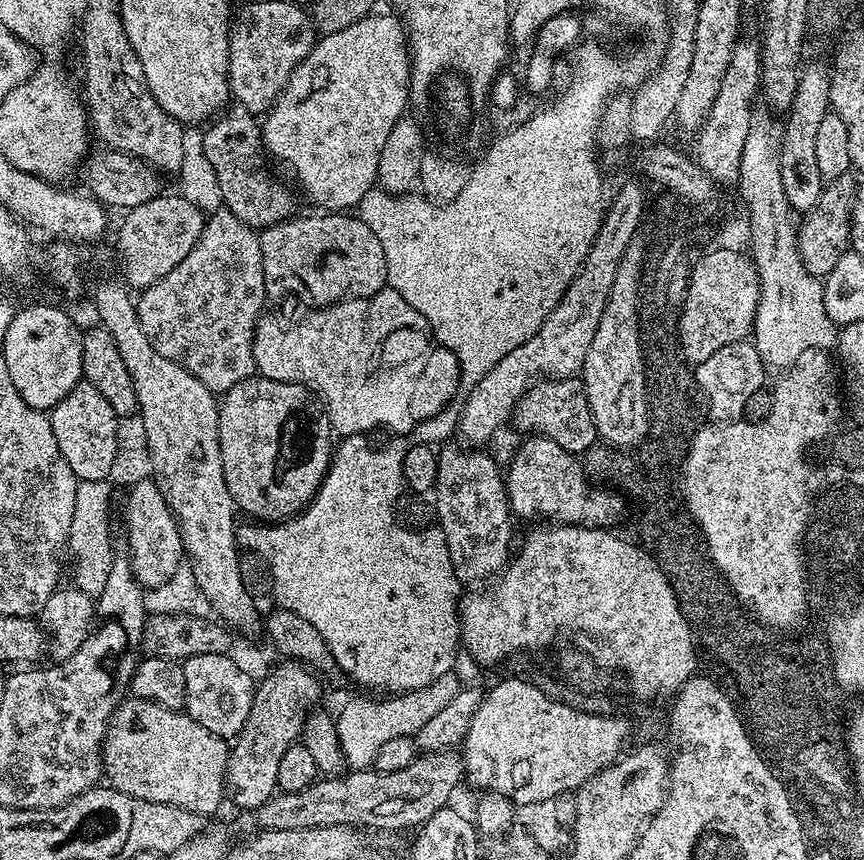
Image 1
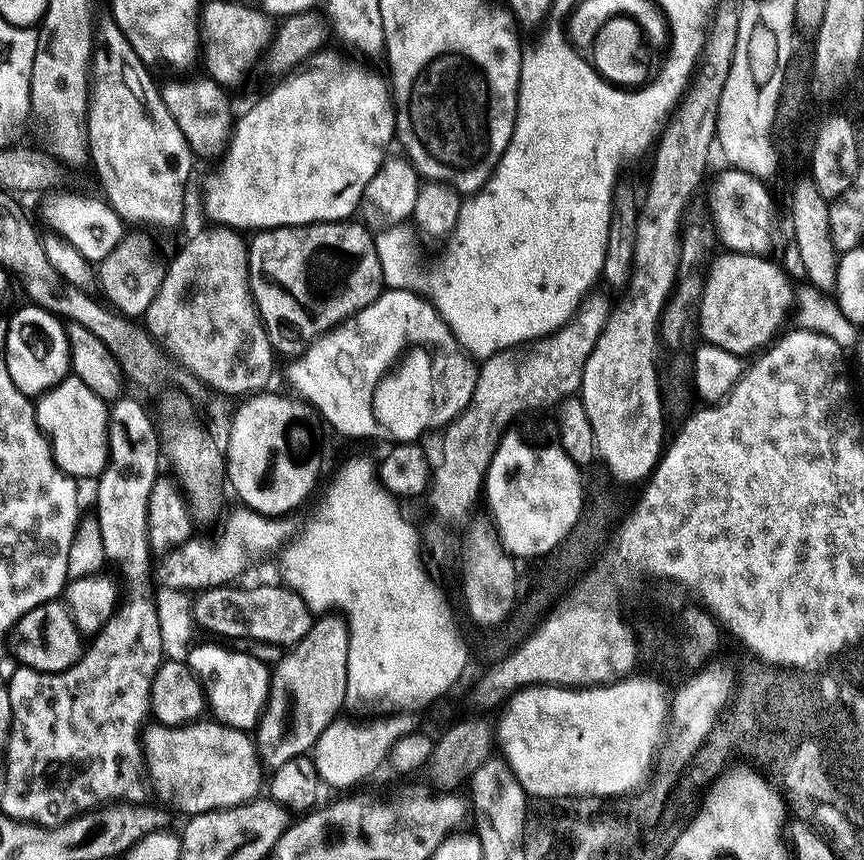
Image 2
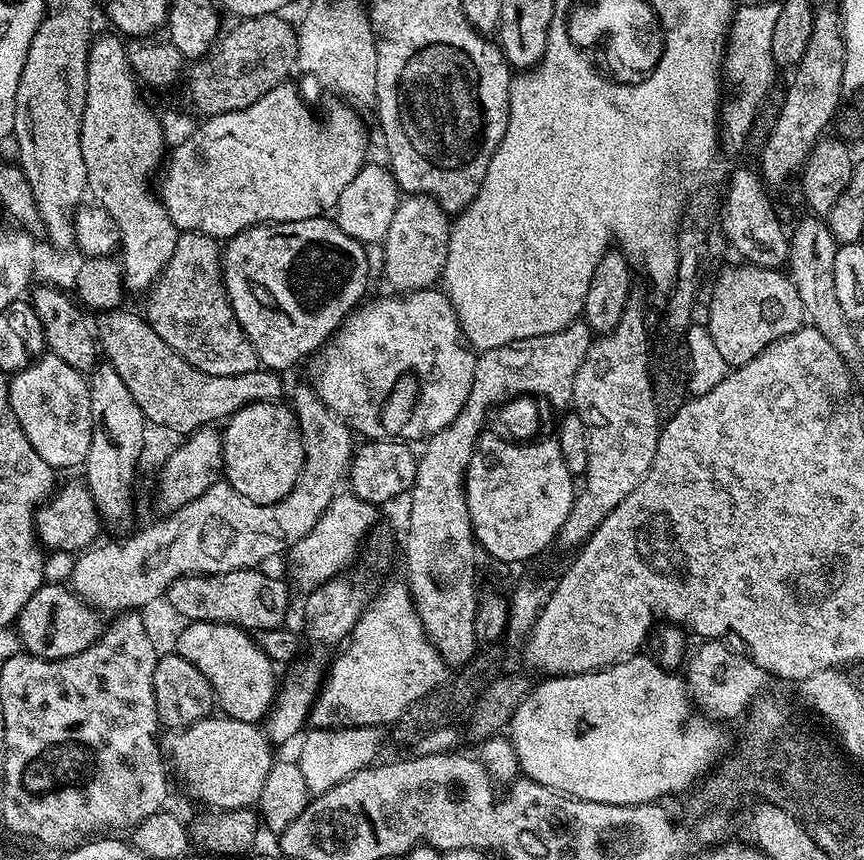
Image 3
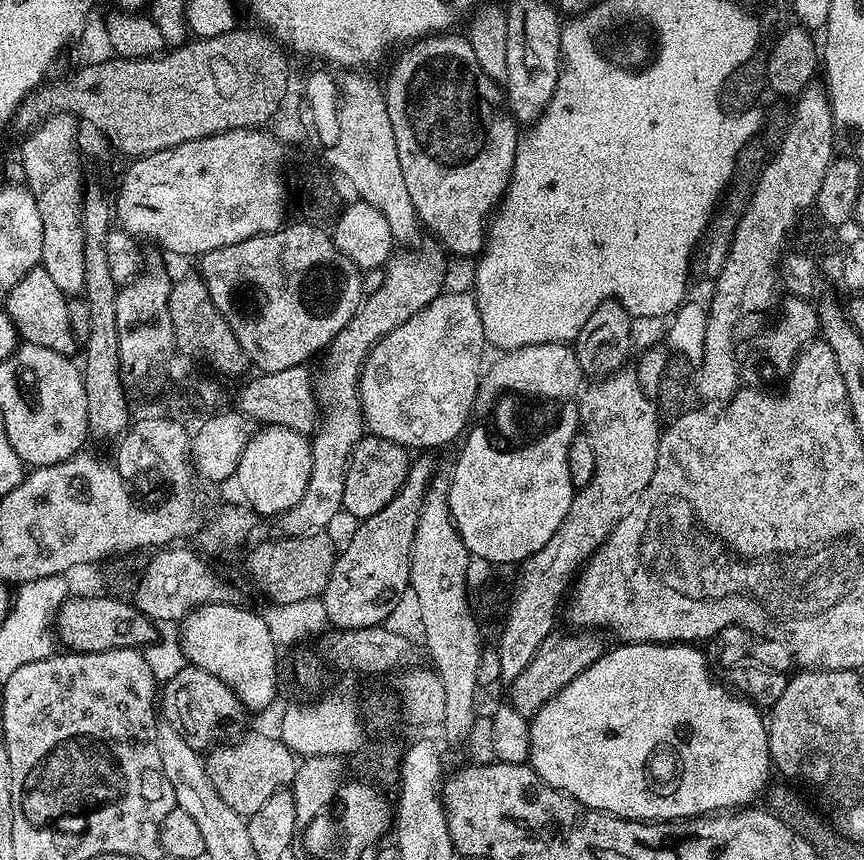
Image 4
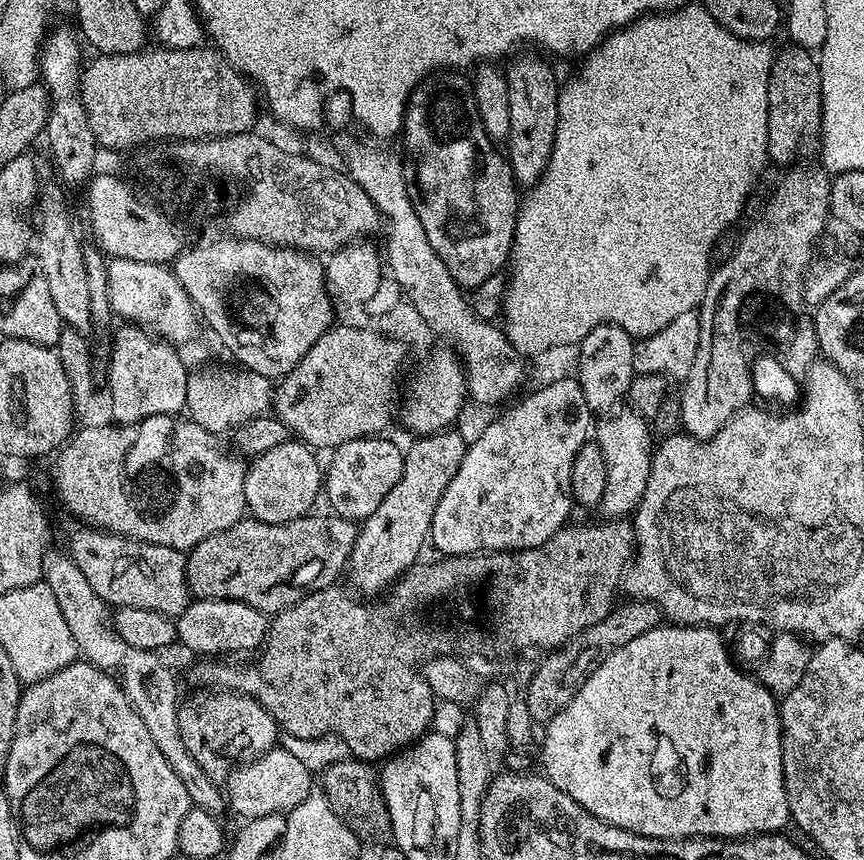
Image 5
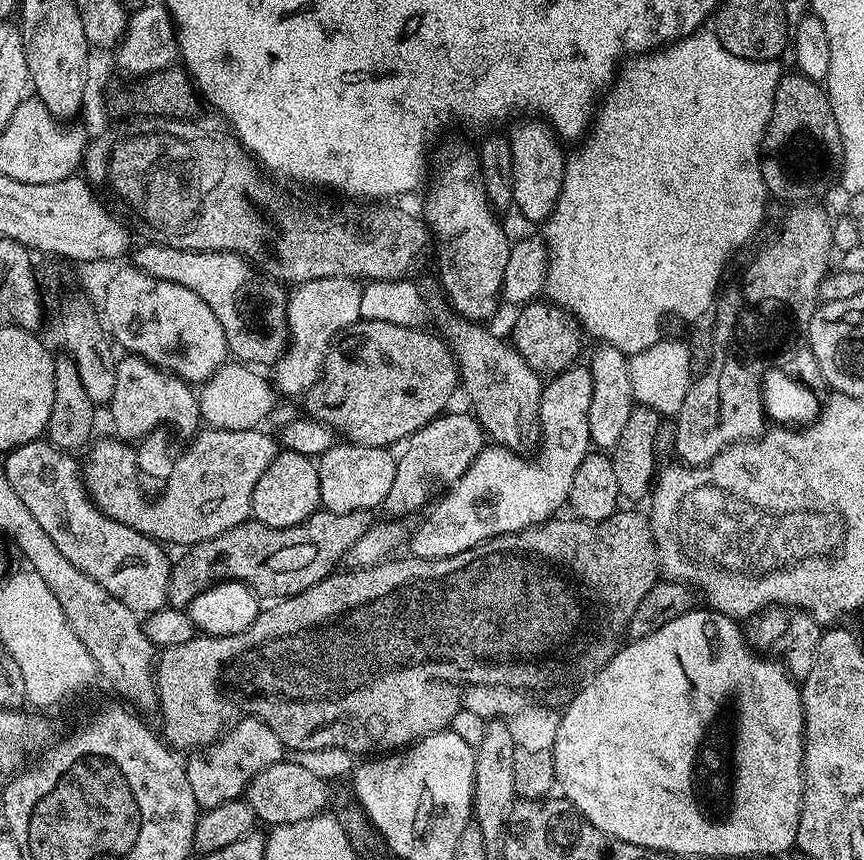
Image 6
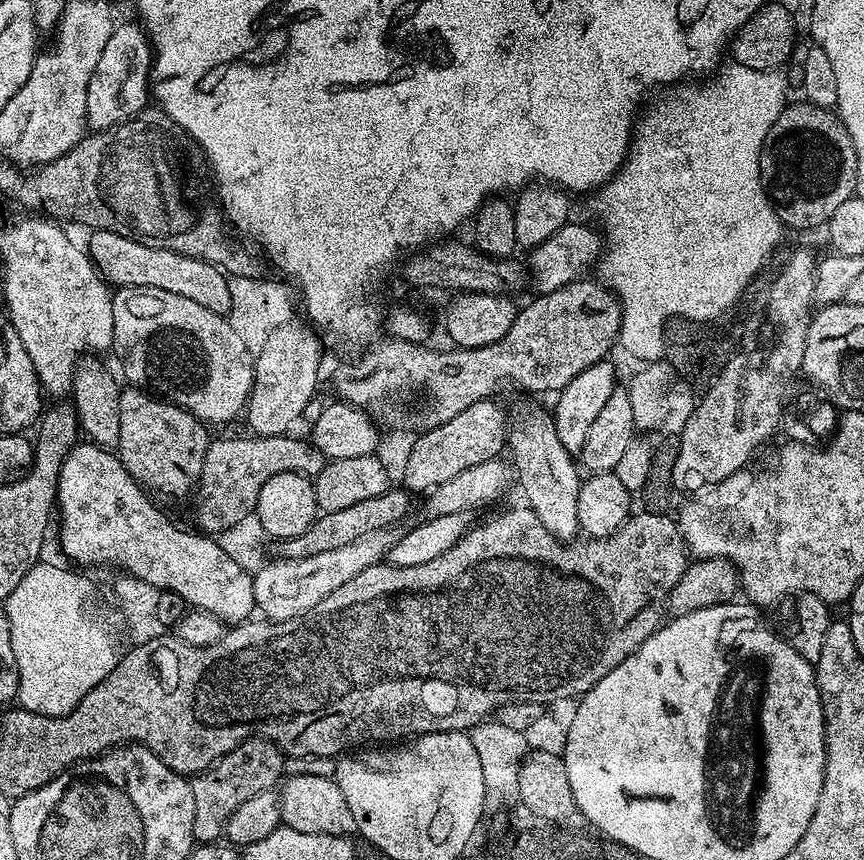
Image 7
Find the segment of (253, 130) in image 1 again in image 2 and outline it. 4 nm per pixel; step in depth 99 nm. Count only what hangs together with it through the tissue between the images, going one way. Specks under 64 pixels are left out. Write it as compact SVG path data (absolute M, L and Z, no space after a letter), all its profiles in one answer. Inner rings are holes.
M176 78L173 84L163 85L160 88L160 97L166 110L170 110L170 118L174 118L174 122L178 122L178 130L182 130L182 134L193 153L197 157L216 156L215 158L220 158L223 157L234 131L232 104L228 101L229 93L221 88L215 80L203 79Z

